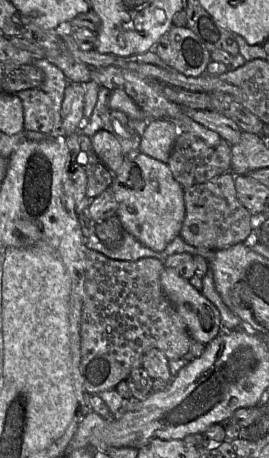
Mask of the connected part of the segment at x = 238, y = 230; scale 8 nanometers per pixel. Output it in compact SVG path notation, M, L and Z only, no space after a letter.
M229 171L208 182L184 188L185 216L179 236L186 243L202 249L221 250L252 240L253 215L237 197L234 176Z

